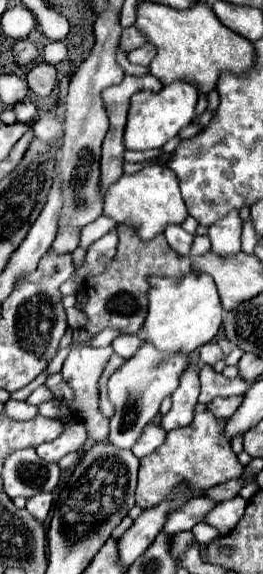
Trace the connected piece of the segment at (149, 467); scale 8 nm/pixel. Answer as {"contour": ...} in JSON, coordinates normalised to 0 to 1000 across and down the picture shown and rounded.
{"contour":[[[802,716],[749,720],[734,737],[688,747],[658,747],[635,754],[635,765],[612,779],[597,779],[574,793],[532,801],[517,880],[544,889],[586,883],[665,859],[665,848],[703,841],[741,855],[817,848],[863,834],[894,834],[924,828],[924,810],[878,782],[878,765],[848,758],[863,730],[825,730]]]}

